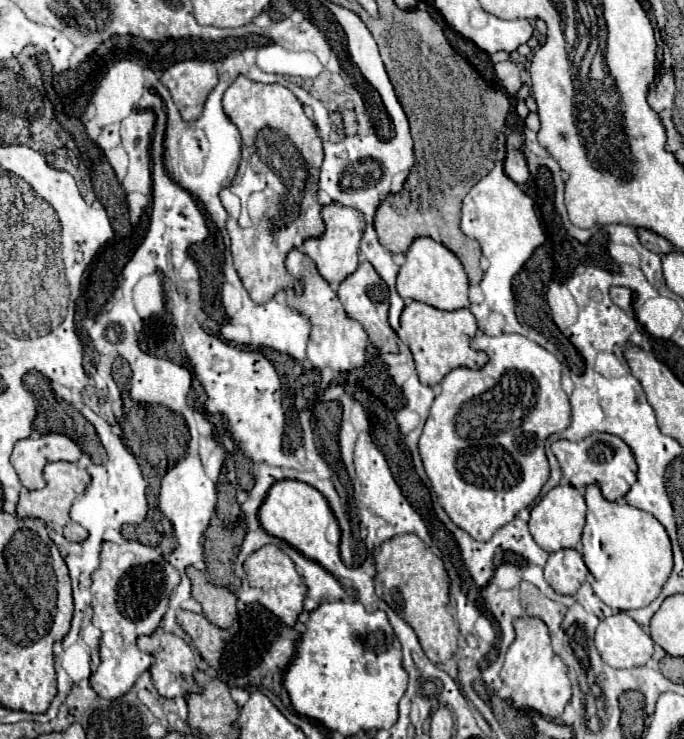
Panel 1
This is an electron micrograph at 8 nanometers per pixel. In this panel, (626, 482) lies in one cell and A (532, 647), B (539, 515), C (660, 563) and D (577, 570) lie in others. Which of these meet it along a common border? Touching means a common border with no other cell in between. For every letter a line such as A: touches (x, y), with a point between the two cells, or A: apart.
A: apart
B: touches (572, 485)
C: touches (602, 492)
D: apart

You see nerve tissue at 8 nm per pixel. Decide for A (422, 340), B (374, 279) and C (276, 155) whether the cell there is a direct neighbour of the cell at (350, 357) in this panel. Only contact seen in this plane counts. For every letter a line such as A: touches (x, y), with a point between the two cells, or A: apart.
A: apart
B: touches (350, 316)
C: touches (285, 265)

